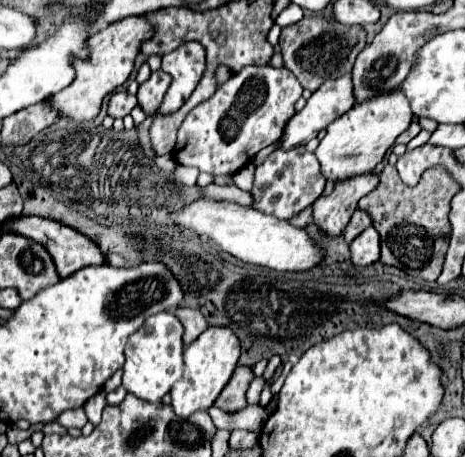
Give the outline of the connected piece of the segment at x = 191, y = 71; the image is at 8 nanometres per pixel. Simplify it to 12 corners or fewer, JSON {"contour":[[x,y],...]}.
{"contour":[[189,41],[163,55],[171,75],[159,115],[175,113],[205,71],[205,49]]}

